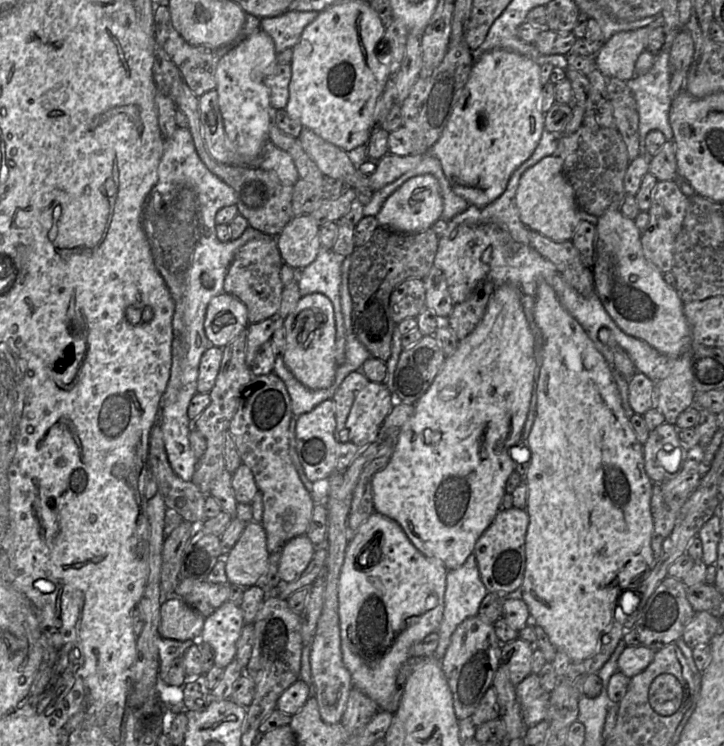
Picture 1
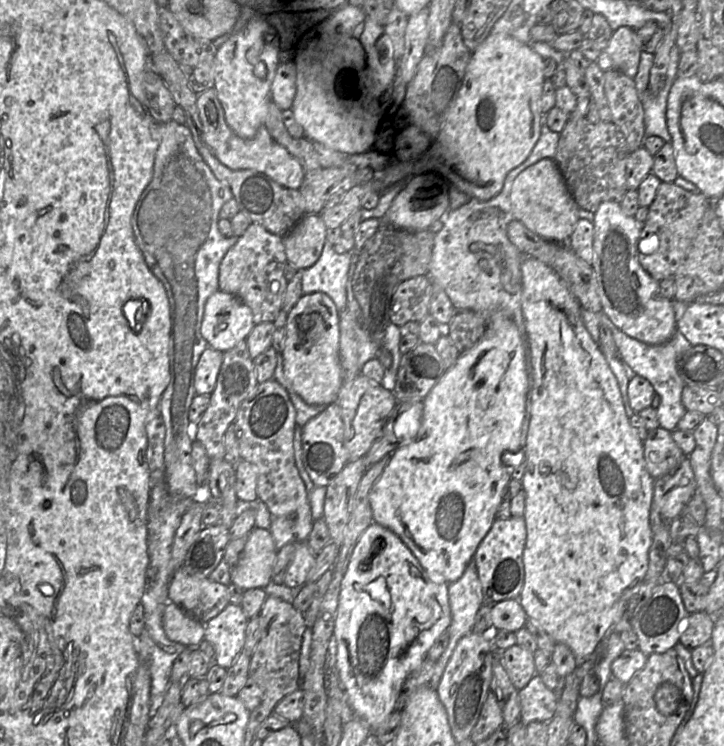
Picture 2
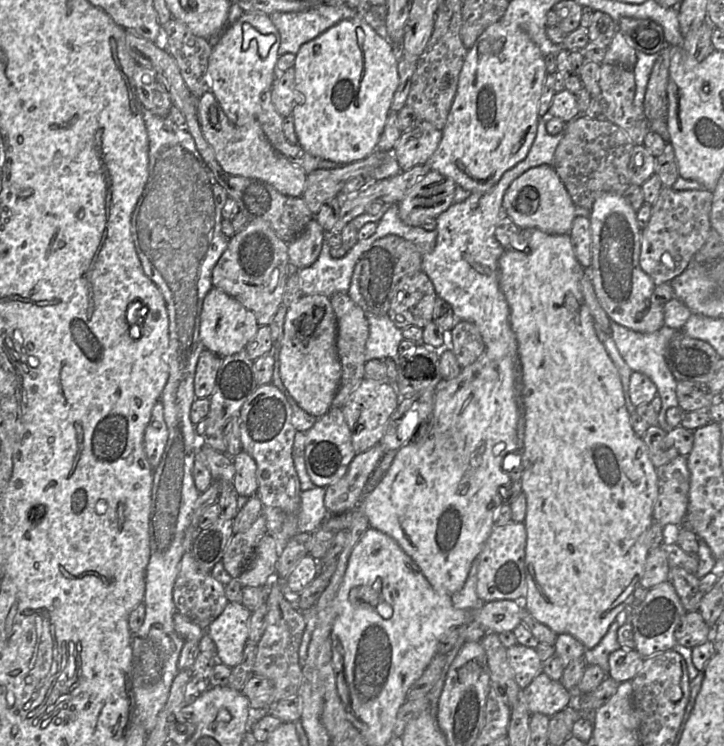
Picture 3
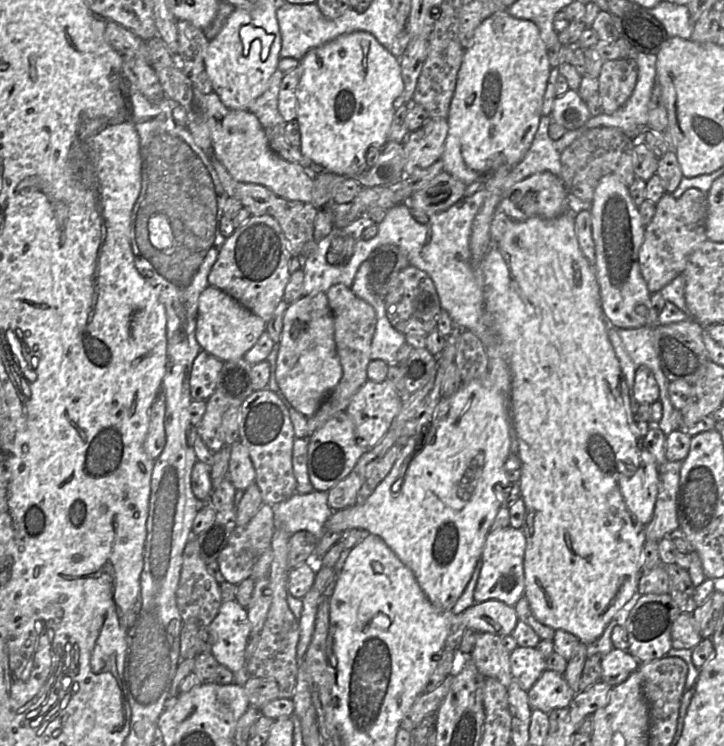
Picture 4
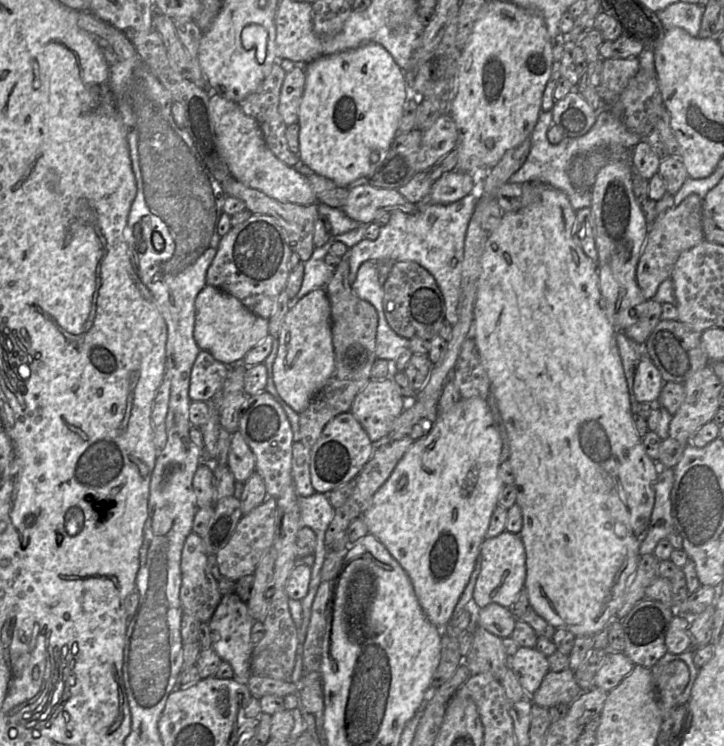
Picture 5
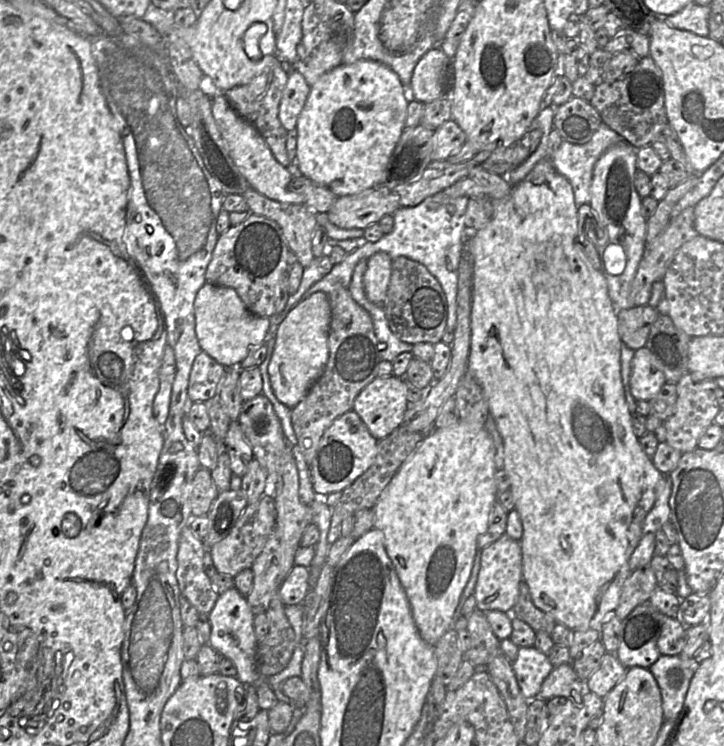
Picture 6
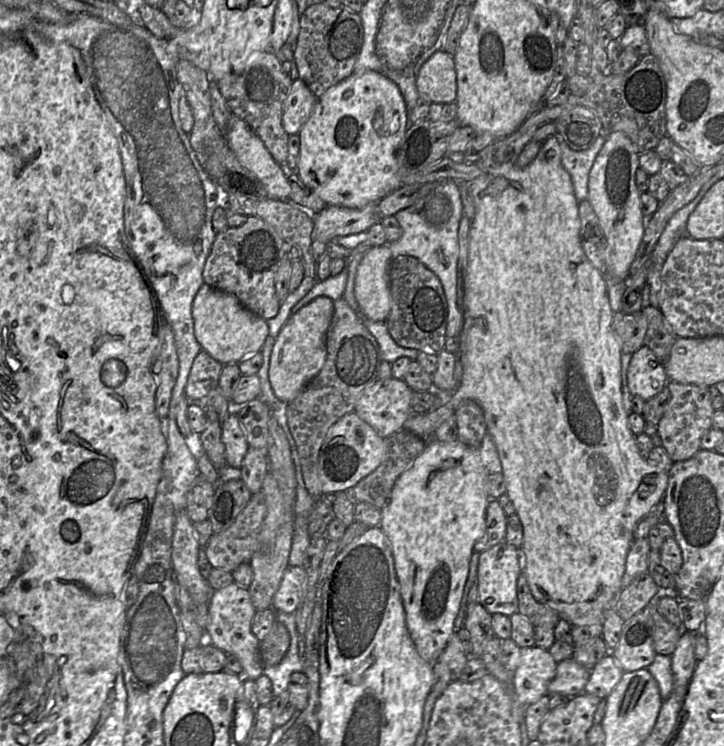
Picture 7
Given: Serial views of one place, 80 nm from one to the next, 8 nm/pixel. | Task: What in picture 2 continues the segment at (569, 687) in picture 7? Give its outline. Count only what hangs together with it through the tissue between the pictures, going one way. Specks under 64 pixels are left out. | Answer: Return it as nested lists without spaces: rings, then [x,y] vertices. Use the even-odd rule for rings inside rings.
[[[540,674],[536,675],[521,690],[521,722],[526,726],[533,721],[548,723],[556,711],[556,696],[542,681]]]

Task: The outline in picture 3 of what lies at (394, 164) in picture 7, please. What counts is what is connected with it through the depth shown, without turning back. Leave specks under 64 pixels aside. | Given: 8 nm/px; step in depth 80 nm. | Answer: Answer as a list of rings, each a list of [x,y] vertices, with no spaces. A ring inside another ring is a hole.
[[[345,19],[300,47],[294,61],[292,116],[298,144],[304,151],[312,156],[346,165],[363,160],[376,150],[399,85],[397,46],[387,37],[379,35],[366,22]]]

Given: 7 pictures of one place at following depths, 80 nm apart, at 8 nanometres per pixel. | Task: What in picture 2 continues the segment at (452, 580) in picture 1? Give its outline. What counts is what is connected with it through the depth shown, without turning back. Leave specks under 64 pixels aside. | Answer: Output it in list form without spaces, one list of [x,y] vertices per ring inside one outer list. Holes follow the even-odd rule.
[[[473,559],[467,565],[463,575],[455,582],[448,584],[448,597],[451,609],[451,623],[447,632],[449,634],[449,644],[440,658],[434,664],[434,673],[427,686],[434,690],[438,689],[444,670],[461,638],[472,632],[475,624],[476,615],[484,603],[484,594],[482,591],[481,583],[478,577],[476,562]]]

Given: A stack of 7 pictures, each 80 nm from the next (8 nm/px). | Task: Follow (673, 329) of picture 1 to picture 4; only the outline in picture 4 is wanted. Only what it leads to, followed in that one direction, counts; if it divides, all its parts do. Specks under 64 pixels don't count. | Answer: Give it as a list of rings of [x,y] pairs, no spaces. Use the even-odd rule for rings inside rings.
[[[615,174],[603,176],[594,192],[591,206],[592,236],[595,244],[595,274],[599,284],[601,307],[608,324],[615,328],[637,329],[647,326],[647,319],[636,313],[636,307],[645,305],[651,308],[651,293],[641,274],[639,253],[644,242],[645,226],[639,208],[635,205],[625,186]]]

